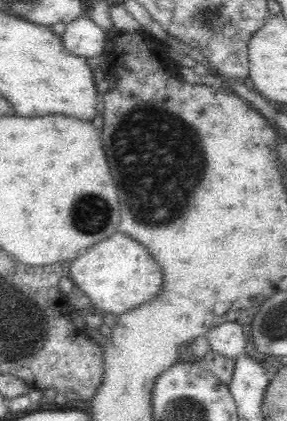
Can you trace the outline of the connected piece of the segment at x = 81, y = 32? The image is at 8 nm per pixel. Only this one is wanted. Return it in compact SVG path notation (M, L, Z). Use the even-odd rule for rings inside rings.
M79 16L65 27L60 37L63 49L73 56L87 58L97 56L105 49L109 35L89 17Z

